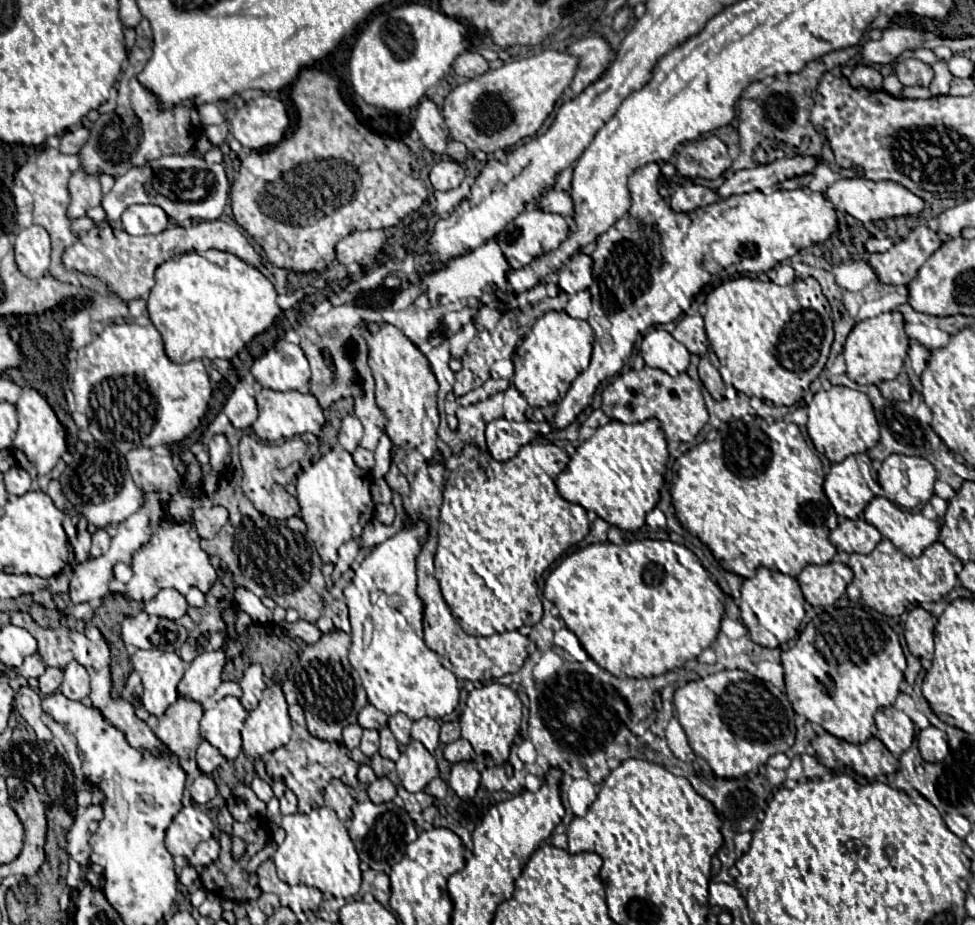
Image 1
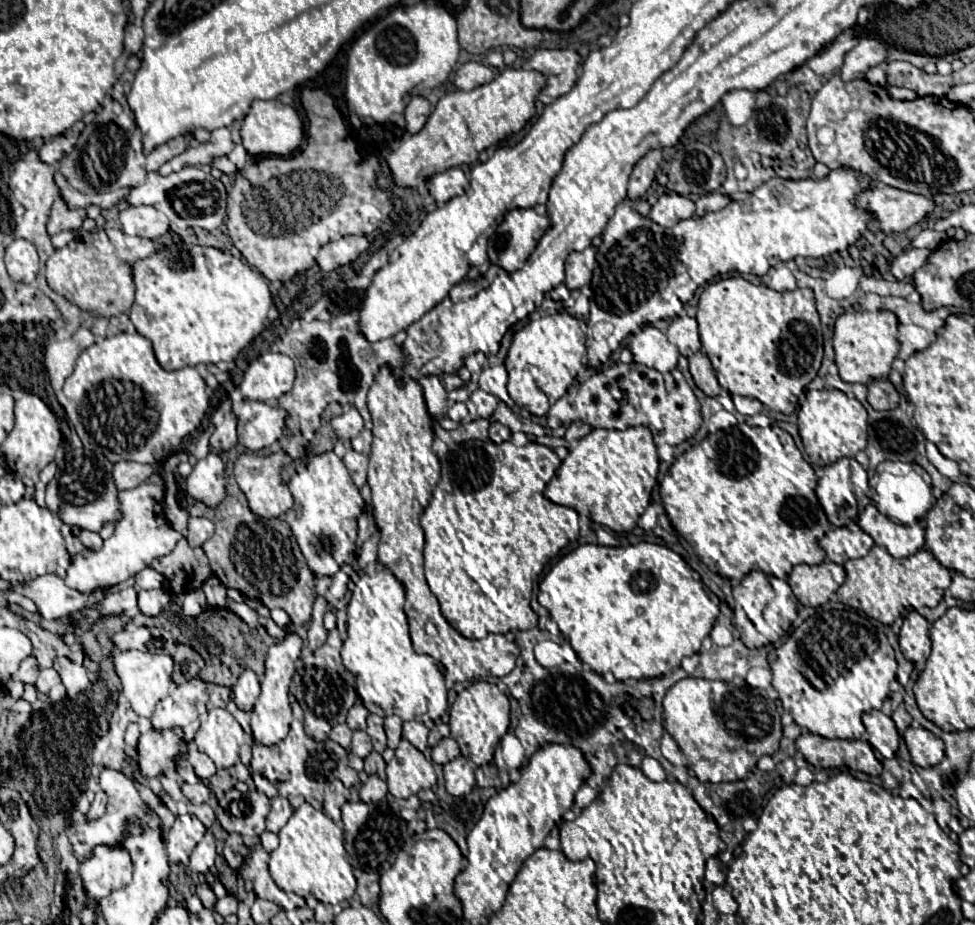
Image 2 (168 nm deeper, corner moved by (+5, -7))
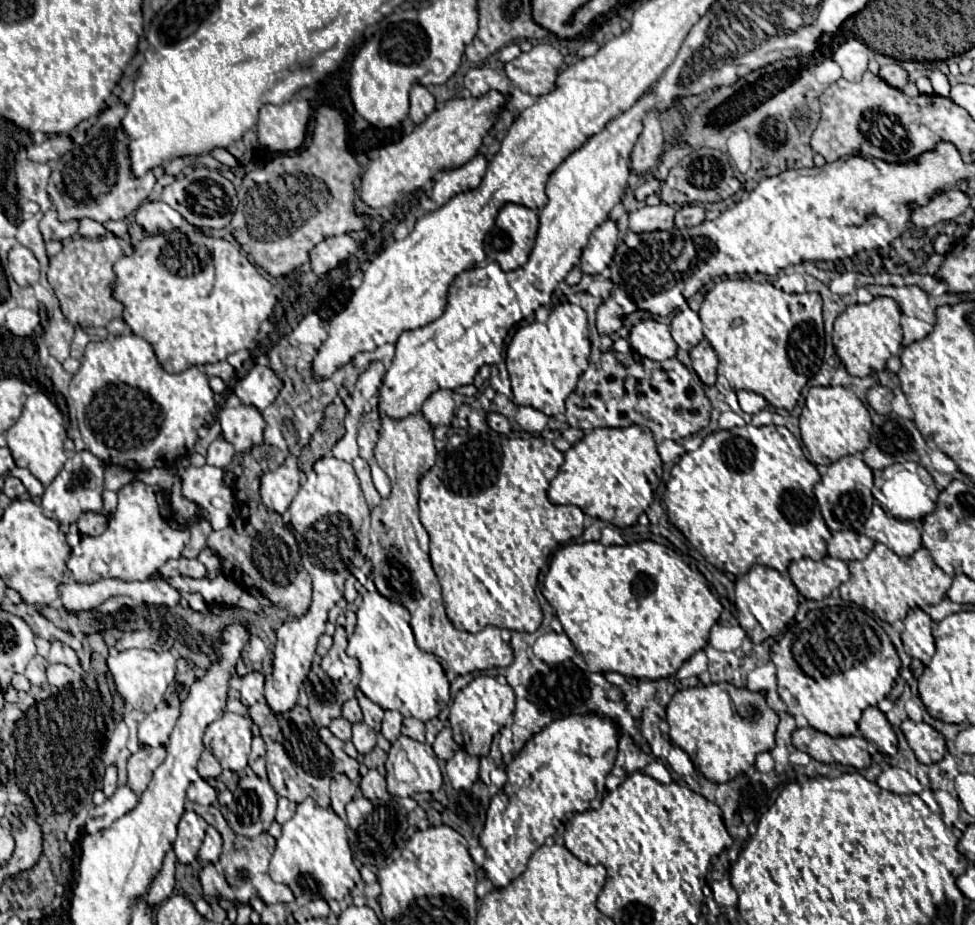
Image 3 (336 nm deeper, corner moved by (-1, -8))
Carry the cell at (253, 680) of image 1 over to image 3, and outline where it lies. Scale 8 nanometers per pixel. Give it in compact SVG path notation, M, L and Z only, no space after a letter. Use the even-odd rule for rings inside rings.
M253 671L253 673L247 673L243 679L241 679L241 703L243 705L255 705L261 697L263 697L263 675Z

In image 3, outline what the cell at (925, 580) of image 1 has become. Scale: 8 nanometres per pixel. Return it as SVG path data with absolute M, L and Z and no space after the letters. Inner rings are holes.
M875 543L873 551L863 561L849 561L849 571L851 579L839 587L841 598L873 611L881 621L887 623L904 620L914 605L941 603L953 583L953 577L933 563L925 547L921 547L911 557L899 557L883 543Z

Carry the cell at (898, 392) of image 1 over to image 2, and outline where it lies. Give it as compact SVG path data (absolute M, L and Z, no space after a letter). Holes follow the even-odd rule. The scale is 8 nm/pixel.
M873 380L867 388L867 402L875 410L893 410L895 406L899 406L901 396L889 380Z

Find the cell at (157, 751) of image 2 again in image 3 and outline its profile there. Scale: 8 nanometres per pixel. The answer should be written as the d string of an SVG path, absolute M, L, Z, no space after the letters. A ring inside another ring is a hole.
M139 747L139 751L135 755L131 755L129 763L127 763L127 771L129 771L129 787L141 795L145 791L145 787L149 785L149 779L153 777L153 771L161 765L161 761L165 759L165 747Z

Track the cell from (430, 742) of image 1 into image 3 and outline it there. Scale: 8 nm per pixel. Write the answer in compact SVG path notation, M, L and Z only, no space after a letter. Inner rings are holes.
M409 717L403 721L403 735L419 741L419 743L425 743L425 723L415 719L415 717Z

